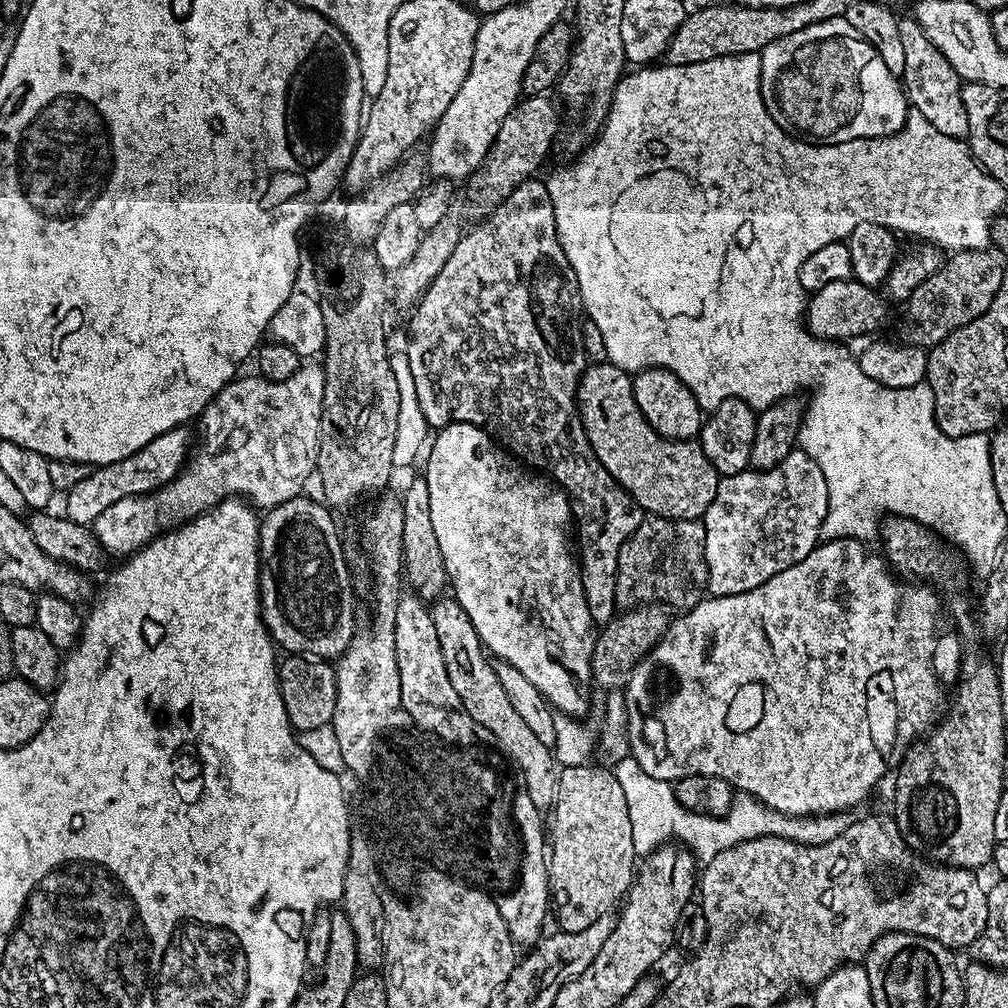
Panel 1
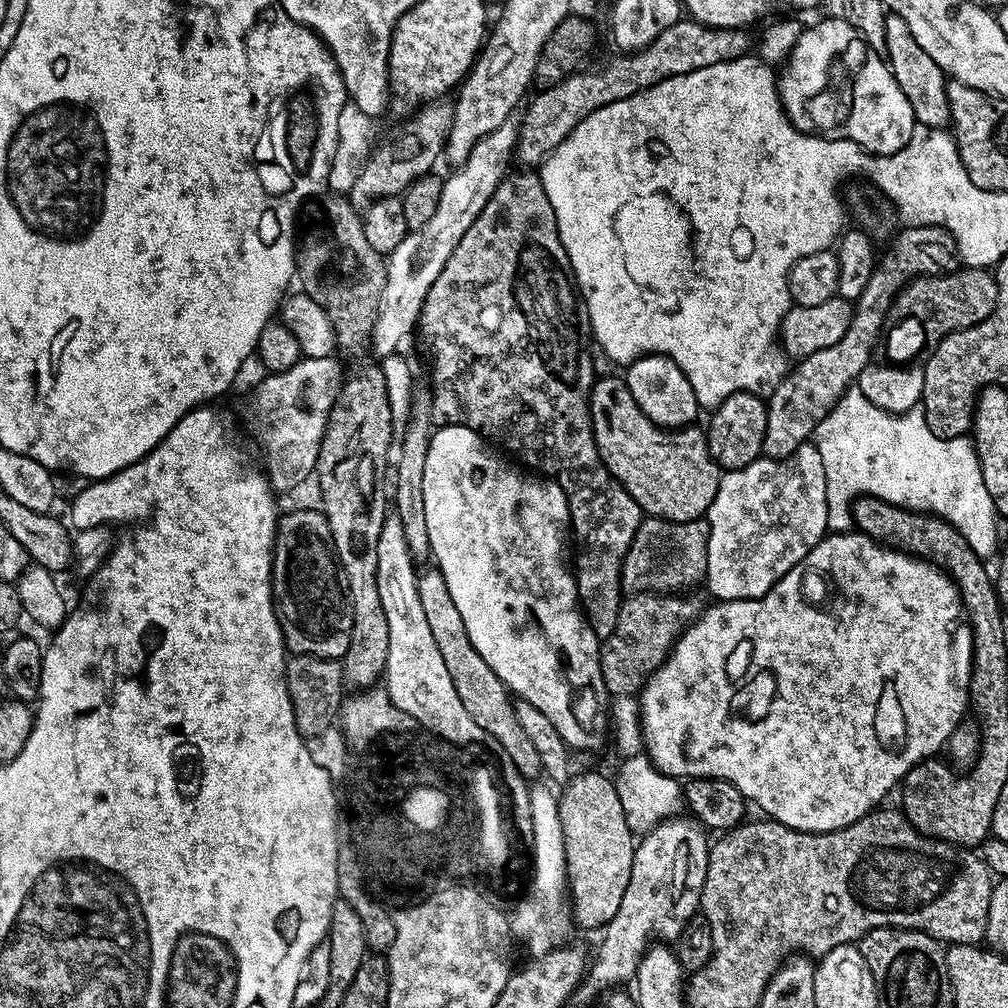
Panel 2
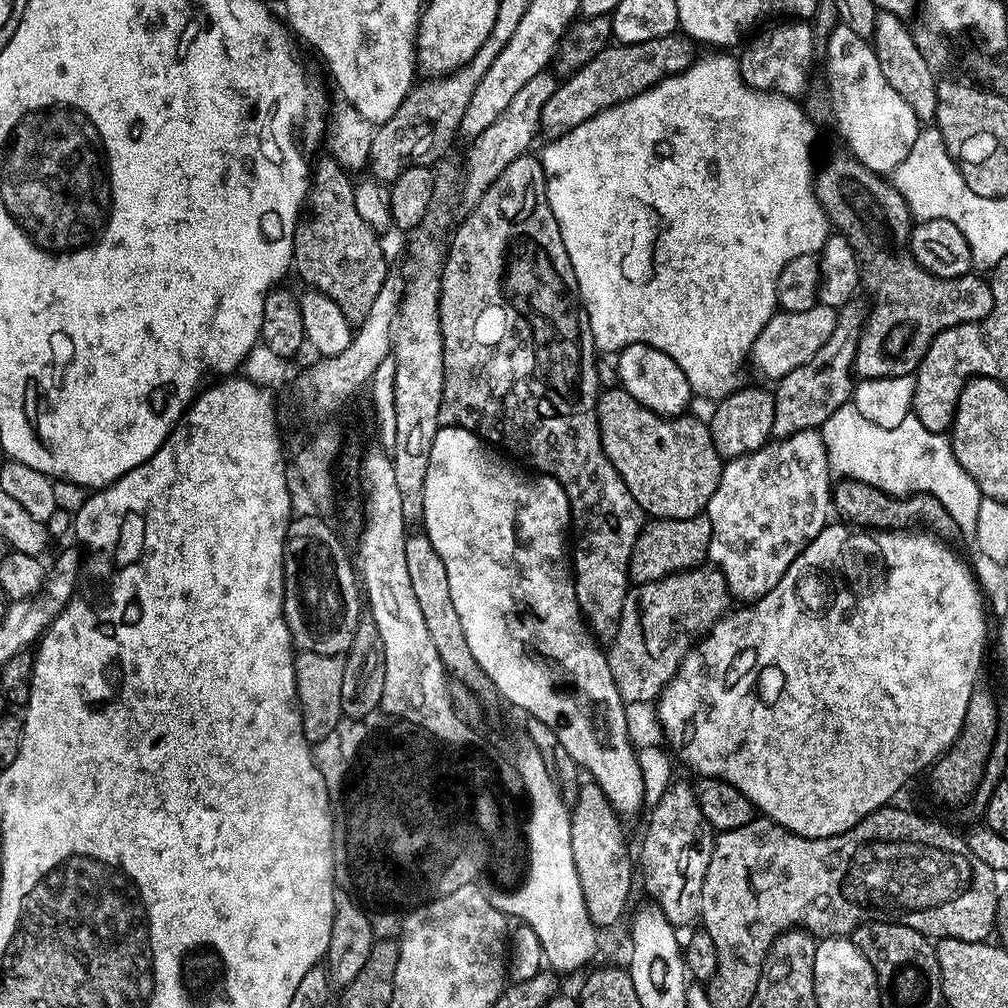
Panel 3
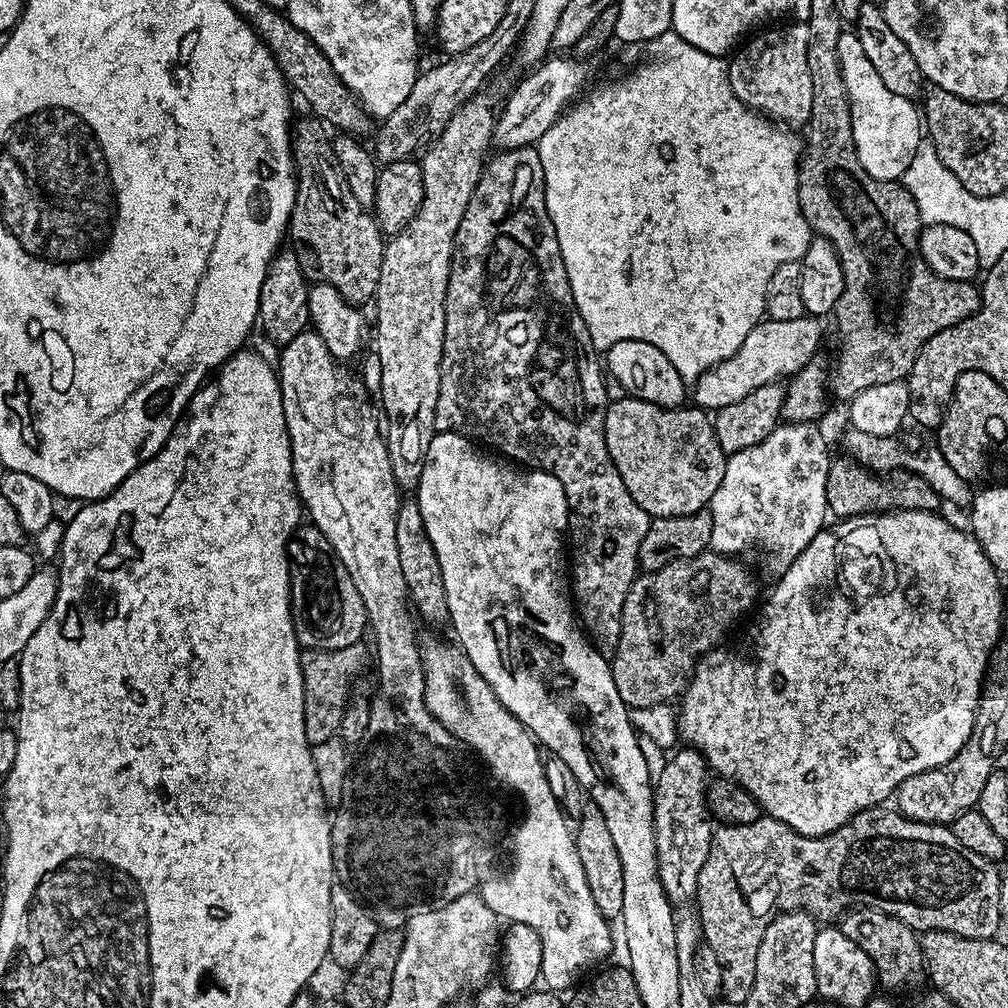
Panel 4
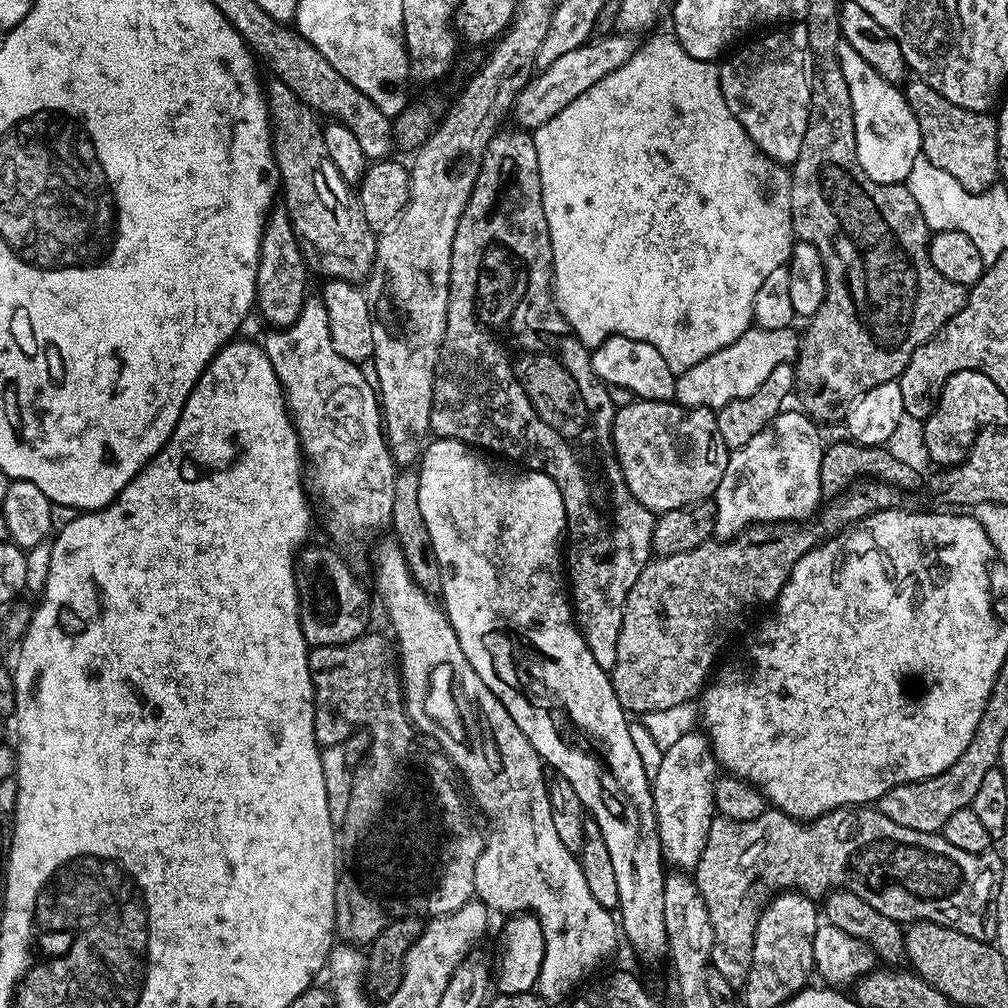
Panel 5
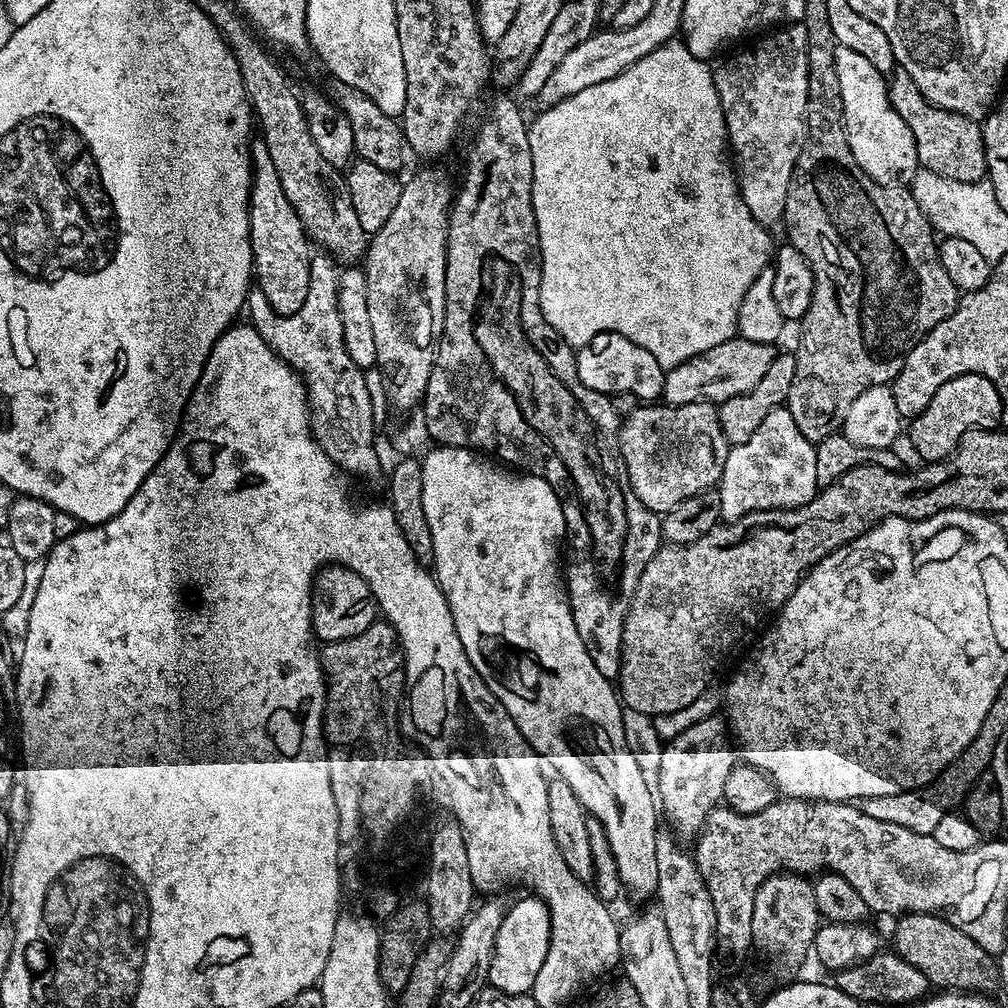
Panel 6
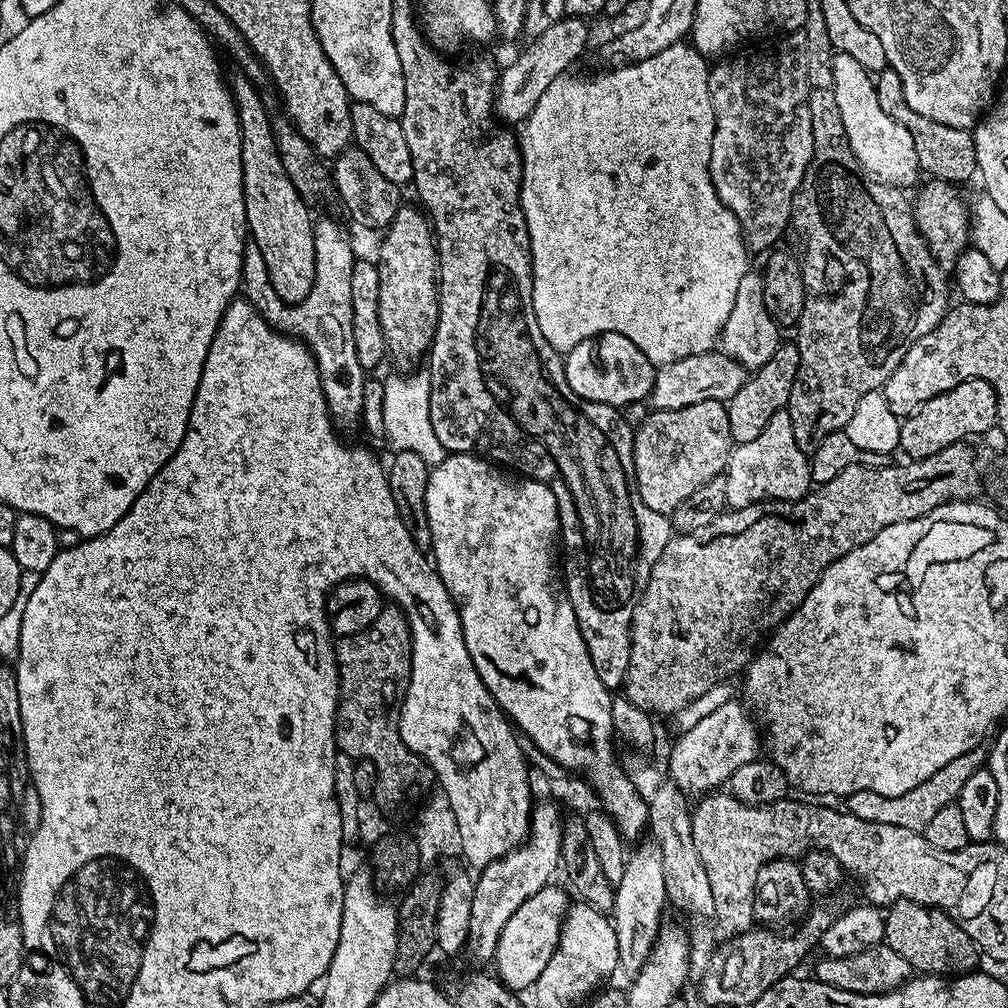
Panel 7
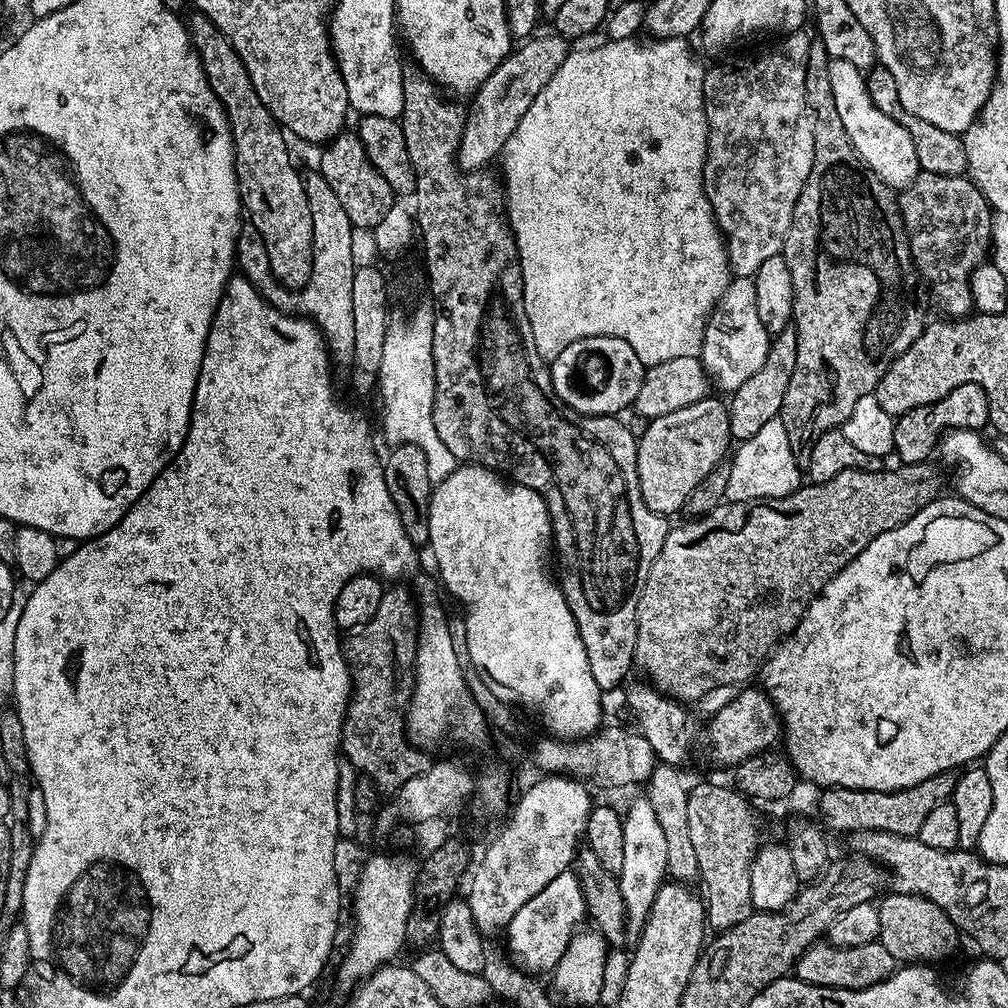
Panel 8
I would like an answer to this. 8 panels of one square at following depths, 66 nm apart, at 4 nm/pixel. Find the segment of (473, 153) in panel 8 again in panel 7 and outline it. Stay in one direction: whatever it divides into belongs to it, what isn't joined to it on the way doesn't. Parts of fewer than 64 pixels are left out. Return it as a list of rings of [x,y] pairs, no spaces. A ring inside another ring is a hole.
[[[565,16],[564,19],[554,22],[546,34],[535,37],[532,44],[508,69],[501,71],[496,86],[496,103],[494,105],[498,116],[510,123],[519,125],[528,119],[528,116],[538,106],[538,98],[550,90],[550,82],[565,75],[568,68],[584,52],[588,44],[587,19],[578,16]]]

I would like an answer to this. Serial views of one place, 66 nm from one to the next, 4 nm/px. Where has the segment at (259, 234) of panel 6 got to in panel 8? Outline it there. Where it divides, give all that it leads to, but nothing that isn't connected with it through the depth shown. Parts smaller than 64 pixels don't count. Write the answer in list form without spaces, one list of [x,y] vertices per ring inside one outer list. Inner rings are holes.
[[[195,10],[189,11],[189,16],[186,16],[186,27],[188,30],[188,37],[192,39],[193,49],[200,55],[200,60],[204,64],[204,73],[210,82],[210,86],[214,90],[216,97],[220,99],[220,104],[224,107],[224,112],[228,116],[228,124],[232,127],[232,146],[236,153],[236,183],[240,189],[240,199],[242,201],[243,211],[250,219],[251,227],[256,228],[258,234],[261,235],[262,242],[265,243],[267,257],[270,258],[270,267],[273,270],[274,278],[278,280],[280,286],[291,289],[302,289],[306,286],[306,282],[310,279],[311,272],[311,238],[314,230],[311,228],[311,208],[308,205],[307,190],[304,188],[304,180],[302,176],[296,173],[296,168],[292,165],[292,156],[288,153],[288,144],[284,141],[285,133],[282,131],[281,125],[270,114],[270,110],[266,110],[266,106],[262,102],[262,98],[258,98],[258,94],[254,90],[254,86],[250,82],[250,74],[246,70],[246,66],[238,58],[238,54],[234,50],[232,43],[228,41],[228,37],[223,36],[215,26],[205,18],[204,13]]]

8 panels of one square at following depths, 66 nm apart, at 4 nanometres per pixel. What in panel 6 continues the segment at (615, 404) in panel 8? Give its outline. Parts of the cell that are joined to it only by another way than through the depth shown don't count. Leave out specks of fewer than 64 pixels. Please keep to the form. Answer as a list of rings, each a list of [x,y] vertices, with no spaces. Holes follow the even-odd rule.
[[[603,332],[598,334],[583,348],[575,353],[578,378],[591,392],[613,394],[629,391],[636,394],[642,402],[656,402],[664,394],[665,369],[658,366],[658,358],[650,354],[650,350],[642,350],[630,338],[617,332]]]

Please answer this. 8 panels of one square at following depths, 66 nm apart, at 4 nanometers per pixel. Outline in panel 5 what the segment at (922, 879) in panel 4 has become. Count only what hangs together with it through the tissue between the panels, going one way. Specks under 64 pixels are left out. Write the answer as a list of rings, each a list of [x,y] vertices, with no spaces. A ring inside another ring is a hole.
[[[849,806],[846,808],[835,808],[832,812],[827,812],[824,816],[817,816],[810,821],[796,820],[793,816],[779,810],[765,810],[758,818],[750,822],[738,822],[737,820],[726,820],[723,818],[713,819],[710,826],[710,834],[706,838],[706,846],[702,850],[702,858],[697,862],[694,869],[694,881],[701,891],[702,898],[705,899],[706,908],[710,914],[710,922],[713,926],[713,948],[711,955],[711,967],[728,984],[733,984],[736,990],[743,989],[746,978],[750,974],[750,962],[752,961],[752,951],[754,950],[754,934],[756,933],[756,923],[760,917],[762,905],[773,894],[781,890],[795,890],[804,893],[805,896],[813,898],[823,898],[833,890],[843,890],[853,892],[859,896],[870,898],[870,902],[875,908],[881,909],[886,914],[886,918],[897,922],[915,922],[918,920],[929,920],[935,924],[940,924],[944,928],[953,928],[962,934],[966,934],[975,940],[992,942],[996,939],[996,927],[998,926],[998,890],[1002,882],[1002,870],[1005,865],[1000,861],[999,855],[995,851],[989,850],[982,854],[967,853],[956,846],[952,846],[940,832],[924,833],[918,830],[907,829],[892,821],[886,814],[879,811],[876,806]]]

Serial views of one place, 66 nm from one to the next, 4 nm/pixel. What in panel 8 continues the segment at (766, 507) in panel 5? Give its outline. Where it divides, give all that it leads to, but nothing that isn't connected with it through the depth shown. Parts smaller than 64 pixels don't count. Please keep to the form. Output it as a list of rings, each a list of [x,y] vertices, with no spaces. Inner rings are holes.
[[[780,419],[766,422],[754,438],[743,441],[737,448],[740,449],[731,453],[728,464],[730,482],[726,485],[726,497],[729,501],[782,498],[801,487],[802,469],[794,458],[794,450],[790,450],[790,434],[786,434],[786,426]]]

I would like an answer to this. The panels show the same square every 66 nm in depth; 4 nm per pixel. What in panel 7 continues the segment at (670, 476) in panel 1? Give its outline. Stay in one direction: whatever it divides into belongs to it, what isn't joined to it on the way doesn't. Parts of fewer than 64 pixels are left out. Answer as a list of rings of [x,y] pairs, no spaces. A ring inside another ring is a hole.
[[[725,401],[698,402],[682,410],[652,410],[632,437],[636,484],[650,510],[670,514],[698,486],[727,469],[734,441]]]

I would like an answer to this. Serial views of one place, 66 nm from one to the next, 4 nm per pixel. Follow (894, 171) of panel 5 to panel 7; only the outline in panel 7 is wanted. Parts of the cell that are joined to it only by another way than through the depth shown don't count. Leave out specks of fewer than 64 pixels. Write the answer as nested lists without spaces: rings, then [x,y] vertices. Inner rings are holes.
[[[836,52],[832,57],[832,65],[834,66],[834,94],[838,98],[838,110],[842,113],[842,126],[846,126],[846,138],[850,142],[856,163],[867,175],[879,180],[880,183],[888,184],[891,188],[908,190],[908,187],[922,176],[918,162],[918,150],[914,150],[914,138],[910,138],[910,130],[894,122],[894,118],[890,118],[886,110],[878,106],[878,94],[873,77],[858,61],[850,58],[850,54]]]

